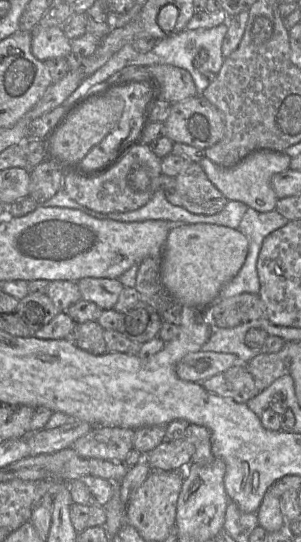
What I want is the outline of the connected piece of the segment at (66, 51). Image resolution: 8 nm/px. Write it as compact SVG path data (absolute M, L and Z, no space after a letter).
M37 25L31 32L32 53L41 61L67 57L72 52L70 39L66 37L61 27Z

